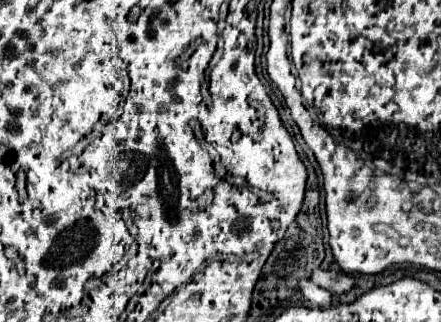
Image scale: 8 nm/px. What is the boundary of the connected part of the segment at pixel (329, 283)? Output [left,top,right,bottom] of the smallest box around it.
[311,268,353,294]

